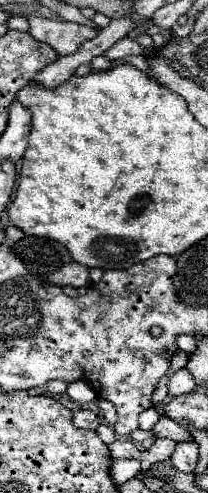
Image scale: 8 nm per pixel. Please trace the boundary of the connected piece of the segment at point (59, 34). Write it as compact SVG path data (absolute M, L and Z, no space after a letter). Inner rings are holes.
M30 16L30 36L50 44L60 56L74 54L82 42L92 40L96 34L98 32L94 28L88 28L82 24Z

